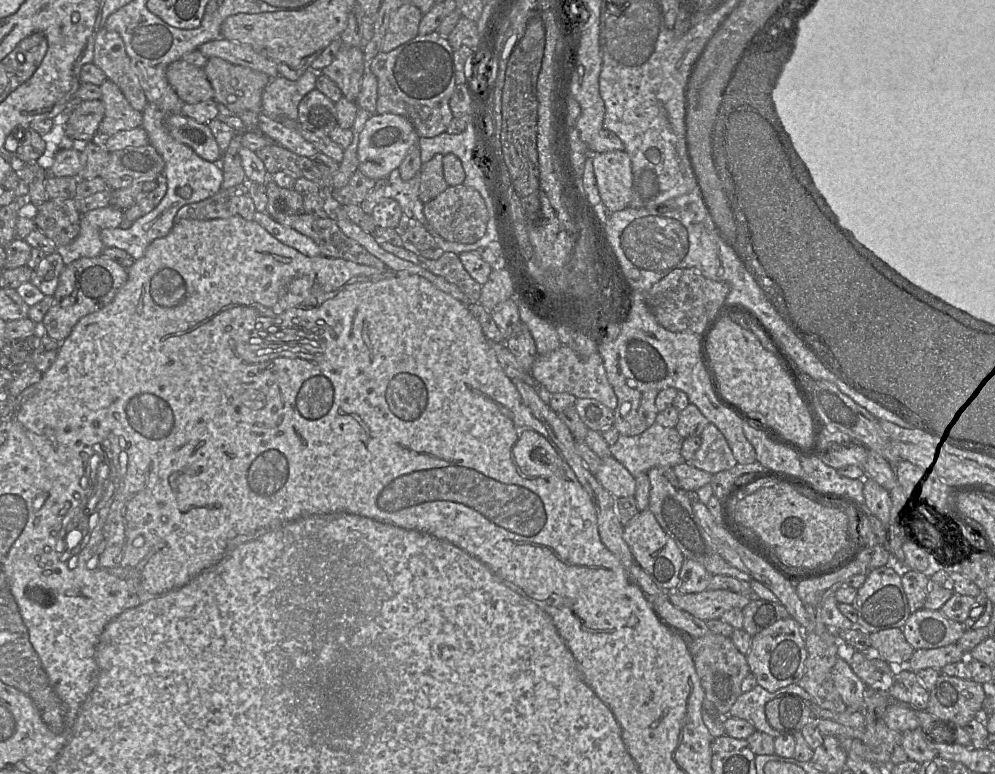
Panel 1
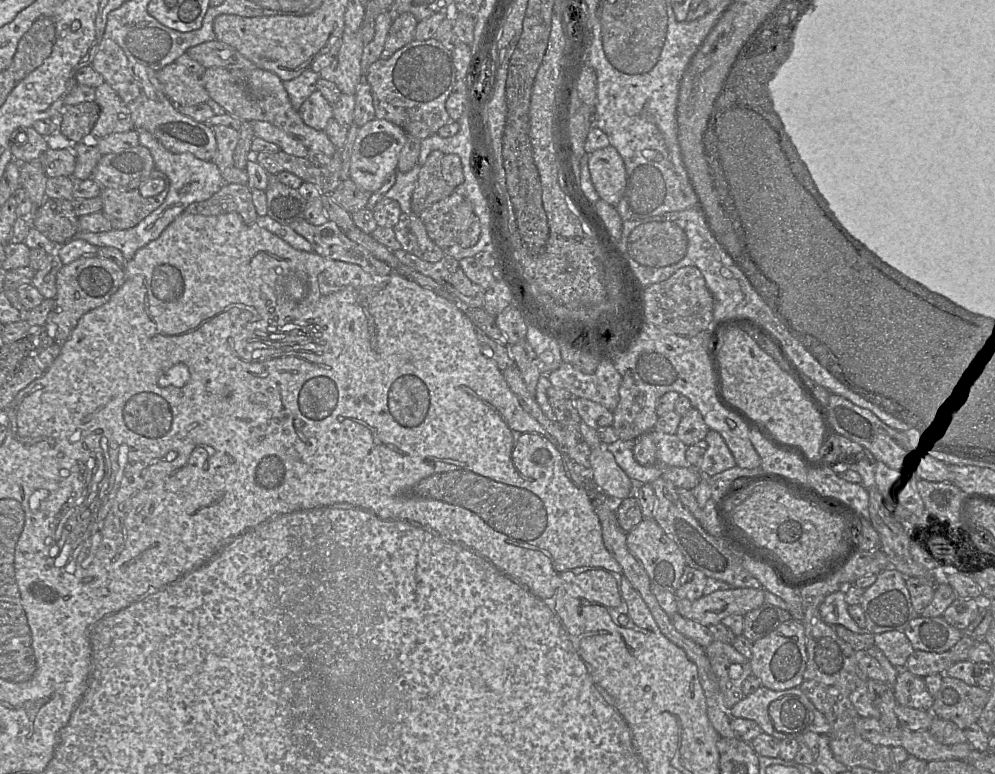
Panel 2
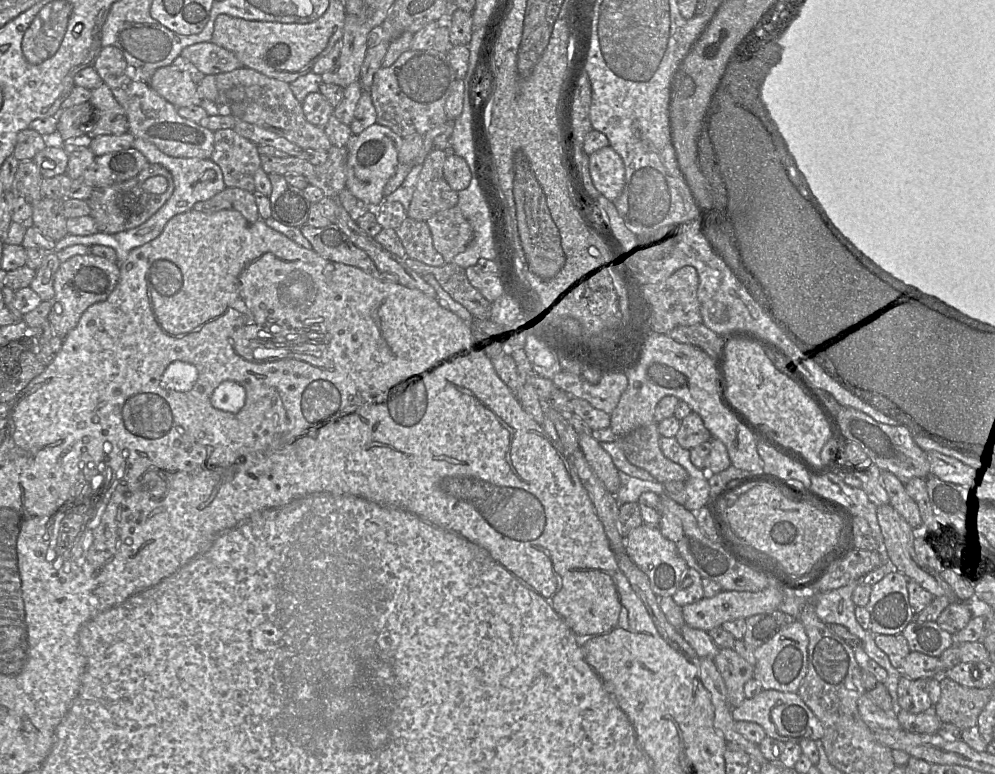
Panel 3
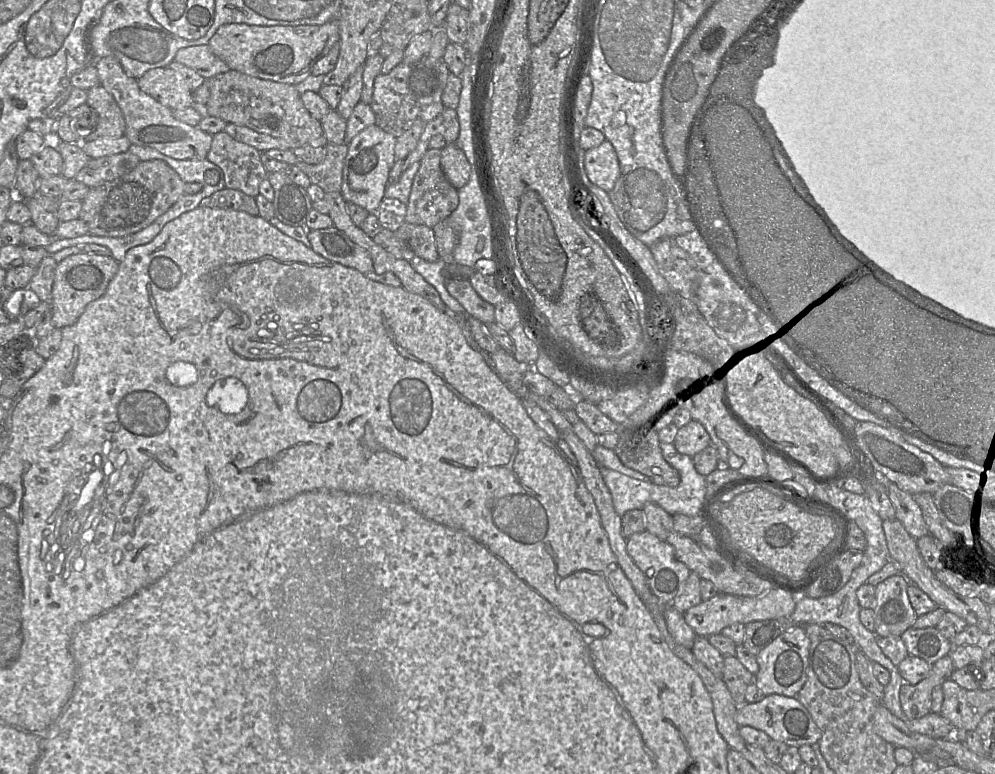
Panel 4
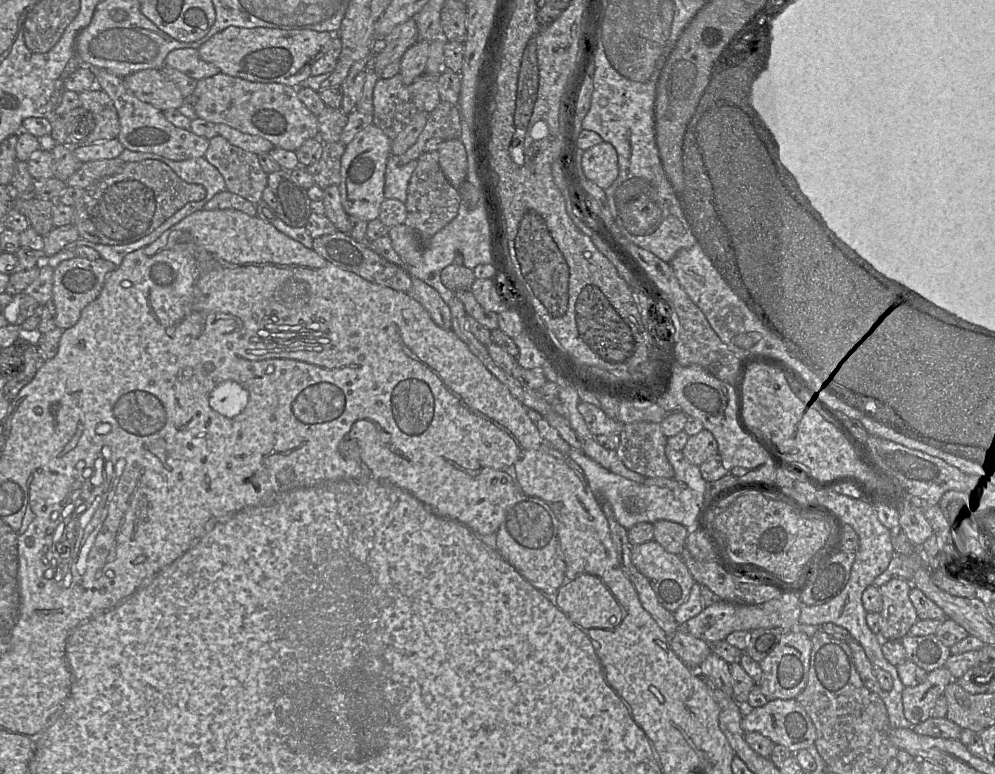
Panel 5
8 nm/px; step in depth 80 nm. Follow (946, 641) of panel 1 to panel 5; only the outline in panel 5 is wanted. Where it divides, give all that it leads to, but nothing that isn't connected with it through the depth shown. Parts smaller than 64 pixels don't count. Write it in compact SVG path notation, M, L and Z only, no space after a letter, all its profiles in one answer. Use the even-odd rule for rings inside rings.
M907 634L901 639L901 643L906 652L906 659L926 672L944 666L951 655L950 647L945 646L935 634L926 636Z

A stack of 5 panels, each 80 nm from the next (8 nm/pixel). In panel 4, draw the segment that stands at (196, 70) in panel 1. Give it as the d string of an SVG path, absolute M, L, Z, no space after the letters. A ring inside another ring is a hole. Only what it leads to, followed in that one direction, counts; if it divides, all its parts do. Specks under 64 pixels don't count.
M167 67L154 68L137 79L139 88L171 110L192 106L193 91Z

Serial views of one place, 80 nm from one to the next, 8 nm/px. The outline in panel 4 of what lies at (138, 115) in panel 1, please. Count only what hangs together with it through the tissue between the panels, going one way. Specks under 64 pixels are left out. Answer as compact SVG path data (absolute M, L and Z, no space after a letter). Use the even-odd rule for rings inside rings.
M98 84L87 90L86 104L93 109L98 116L95 130L86 137L80 131L79 123L76 124L76 133L79 139L77 143L90 142L100 138L119 138L125 134L125 119L113 96Z

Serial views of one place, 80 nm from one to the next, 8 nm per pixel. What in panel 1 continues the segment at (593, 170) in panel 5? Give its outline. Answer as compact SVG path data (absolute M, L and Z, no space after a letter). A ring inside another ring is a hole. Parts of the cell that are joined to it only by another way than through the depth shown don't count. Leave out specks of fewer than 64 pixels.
M625 151L592 153L596 186L609 212L629 207L632 200L632 166Z

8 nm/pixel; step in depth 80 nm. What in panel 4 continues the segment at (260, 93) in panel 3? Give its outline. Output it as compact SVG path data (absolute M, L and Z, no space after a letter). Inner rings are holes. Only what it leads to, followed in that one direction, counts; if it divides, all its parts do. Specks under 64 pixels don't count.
M231 69L205 81L210 91L205 104L209 116L284 140L290 150L298 150L308 144L323 144L325 147L329 143L324 140L321 122L305 108L295 85L265 80Z

